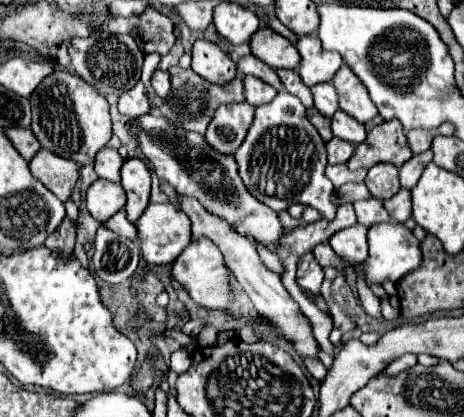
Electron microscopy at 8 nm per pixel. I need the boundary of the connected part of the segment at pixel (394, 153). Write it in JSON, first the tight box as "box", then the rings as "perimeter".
{"box":[348,120,412,168],"perimeter":[[[388,120],[370,130],[368,138],[356,148],[356,152],[348,160],[348,168],[372,168],[380,162],[390,162],[400,168],[410,158],[412,152],[408,148],[400,120]]]}

